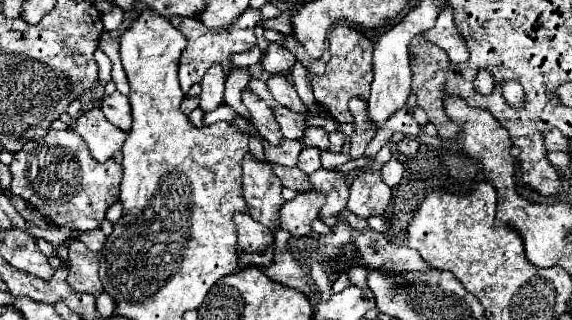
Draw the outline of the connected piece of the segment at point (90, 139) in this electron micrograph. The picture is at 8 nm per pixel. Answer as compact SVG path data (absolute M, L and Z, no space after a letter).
M91 109L77 117L73 131L85 139L93 159L101 163L119 153L127 139L127 133L109 123L101 109Z

